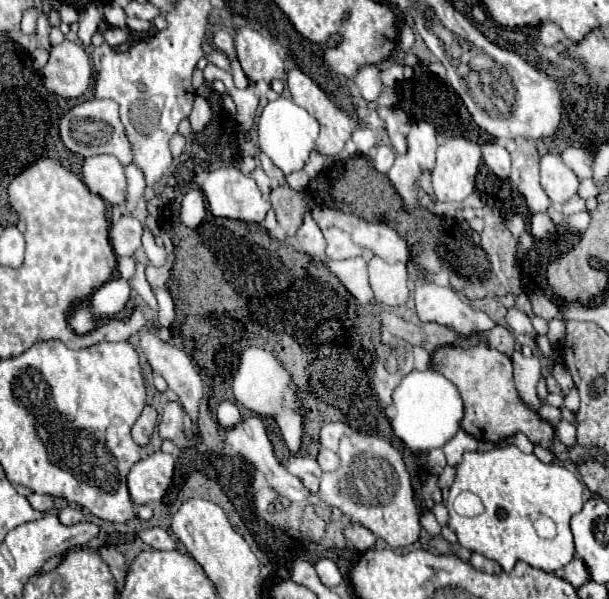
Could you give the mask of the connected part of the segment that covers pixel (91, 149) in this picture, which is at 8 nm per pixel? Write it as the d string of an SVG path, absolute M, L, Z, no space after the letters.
M92 98L92 100L84 100L84 102L76 104L74 108L70 108L70 112L64 114L60 120L60 138L70 152L74 152L82 158L98 156L98 154L112 154L124 166L128 166L132 162L130 142L126 138L124 126L118 116L118 104L114 100Z

